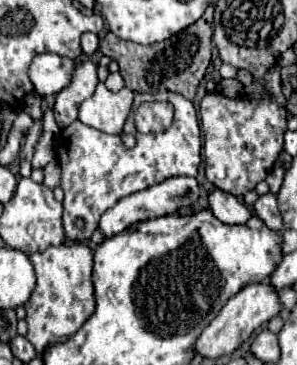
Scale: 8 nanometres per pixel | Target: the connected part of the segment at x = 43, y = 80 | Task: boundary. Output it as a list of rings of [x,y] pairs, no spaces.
[[[42,53],[36,55],[34,61],[30,63],[28,75],[36,93],[46,97],[56,95],[58,91],[70,85],[70,75],[74,73],[74,67],[76,67],[74,59],[66,59],[54,53]]]

